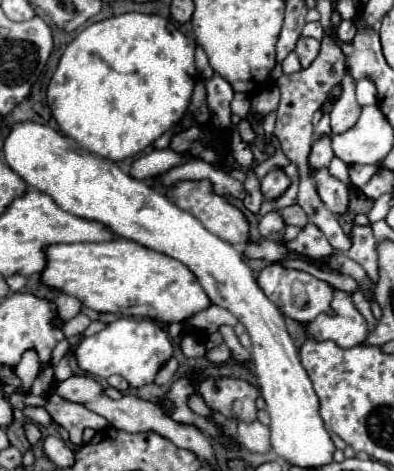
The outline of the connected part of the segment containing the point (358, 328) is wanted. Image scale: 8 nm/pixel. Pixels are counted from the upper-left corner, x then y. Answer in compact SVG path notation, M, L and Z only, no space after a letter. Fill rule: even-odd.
M334 290L332 310L336 312L336 316L320 314L320 318L306 326L308 332L316 340L334 340L340 348L352 348L362 344L368 336L368 326L364 316L352 304L350 294Z

